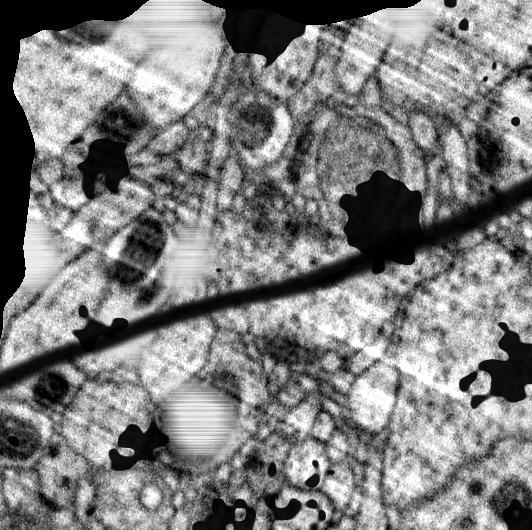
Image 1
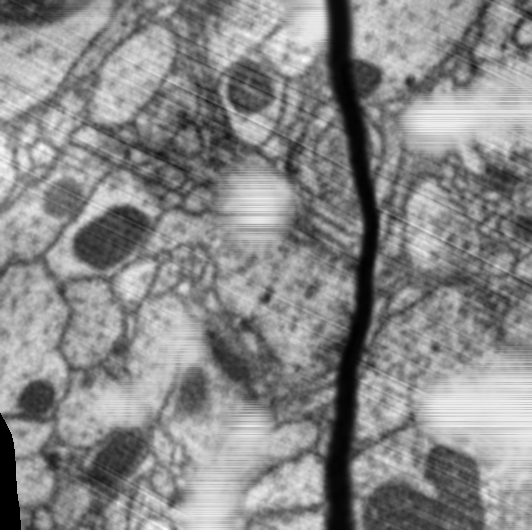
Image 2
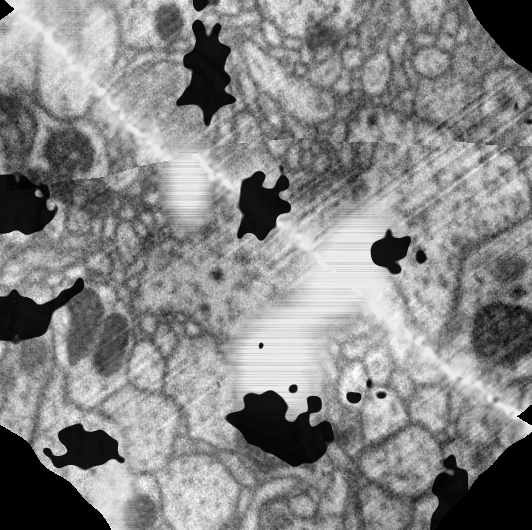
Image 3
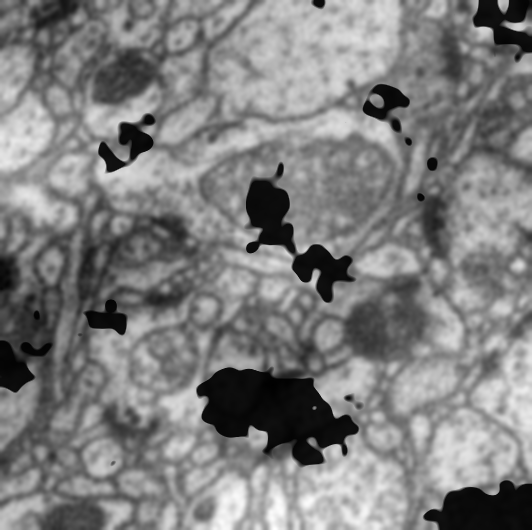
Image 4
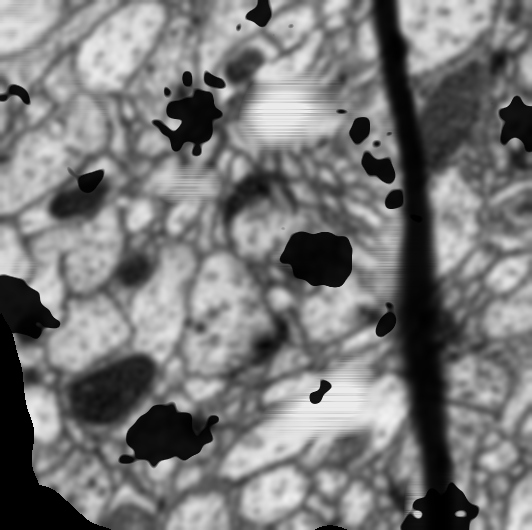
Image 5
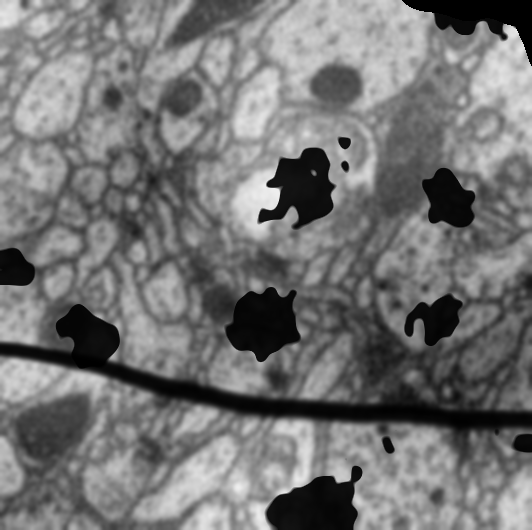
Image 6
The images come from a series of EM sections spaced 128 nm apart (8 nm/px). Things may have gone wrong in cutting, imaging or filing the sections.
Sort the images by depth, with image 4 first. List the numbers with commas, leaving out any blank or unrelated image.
4, 6, 5, 2, 3, 1

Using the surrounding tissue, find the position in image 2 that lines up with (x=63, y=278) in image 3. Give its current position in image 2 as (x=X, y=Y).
(x=136, y=161)

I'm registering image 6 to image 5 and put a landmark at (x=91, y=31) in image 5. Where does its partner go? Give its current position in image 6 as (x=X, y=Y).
(x=36, y=71)

